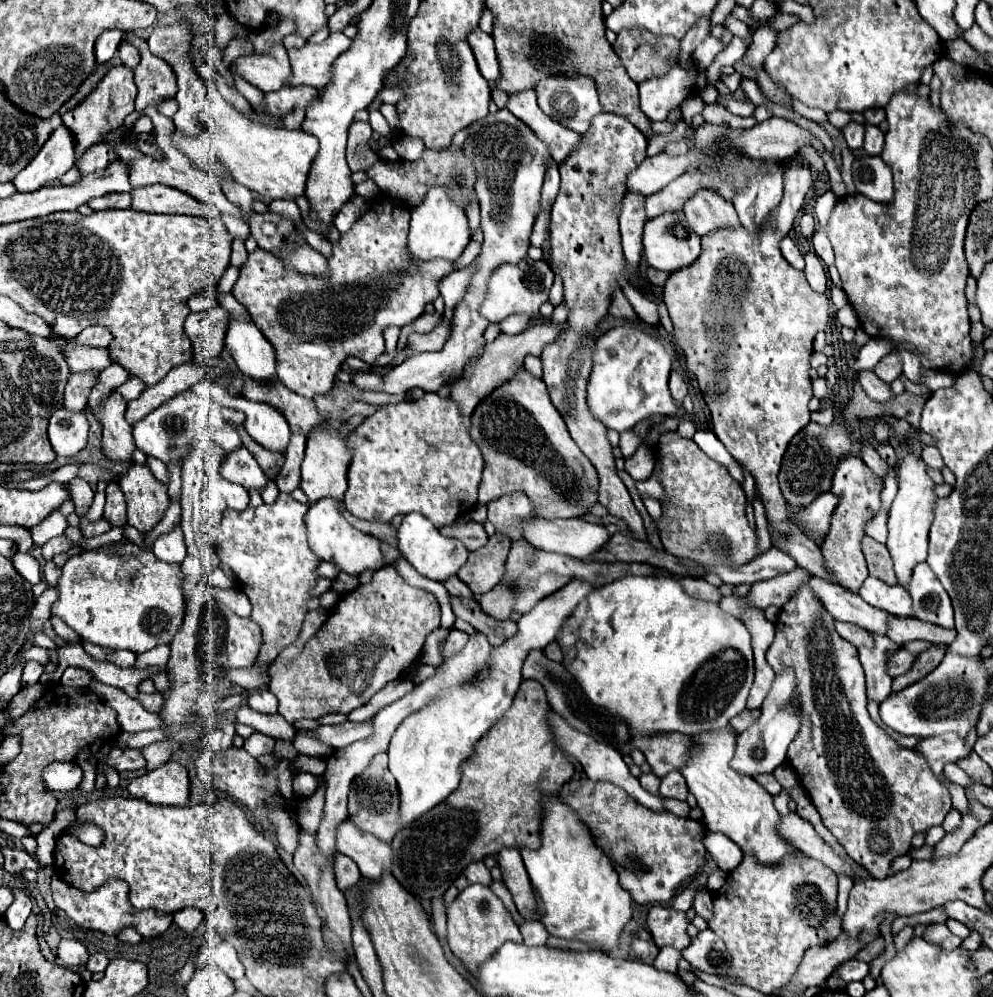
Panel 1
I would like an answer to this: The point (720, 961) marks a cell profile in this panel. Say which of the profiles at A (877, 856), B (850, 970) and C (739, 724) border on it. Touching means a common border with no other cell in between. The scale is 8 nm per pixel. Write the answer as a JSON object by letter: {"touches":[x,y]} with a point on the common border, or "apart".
{"A":"apart","B":"apart","C":"apart"}

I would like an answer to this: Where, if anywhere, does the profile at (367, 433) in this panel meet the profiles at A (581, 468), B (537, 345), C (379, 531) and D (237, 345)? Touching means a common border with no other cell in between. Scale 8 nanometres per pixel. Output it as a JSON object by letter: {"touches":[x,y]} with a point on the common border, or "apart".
{"A":{"touches":[482,456]},"B":{"touches":[458,406]},"C":{"touches":[366,519]},"D":"apart"}

